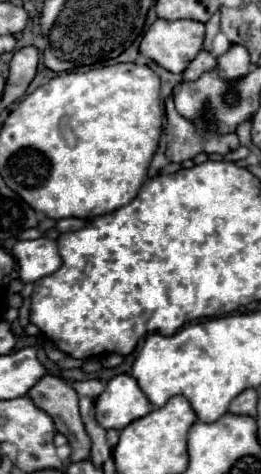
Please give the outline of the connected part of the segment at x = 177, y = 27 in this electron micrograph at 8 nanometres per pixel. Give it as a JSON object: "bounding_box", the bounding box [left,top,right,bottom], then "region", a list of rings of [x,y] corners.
{"bounding_box":[140,20,204,72],"region":[[[156,20],[140,42],[140,54],[170,72],[184,72],[202,50],[204,24],[194,20]]]}

